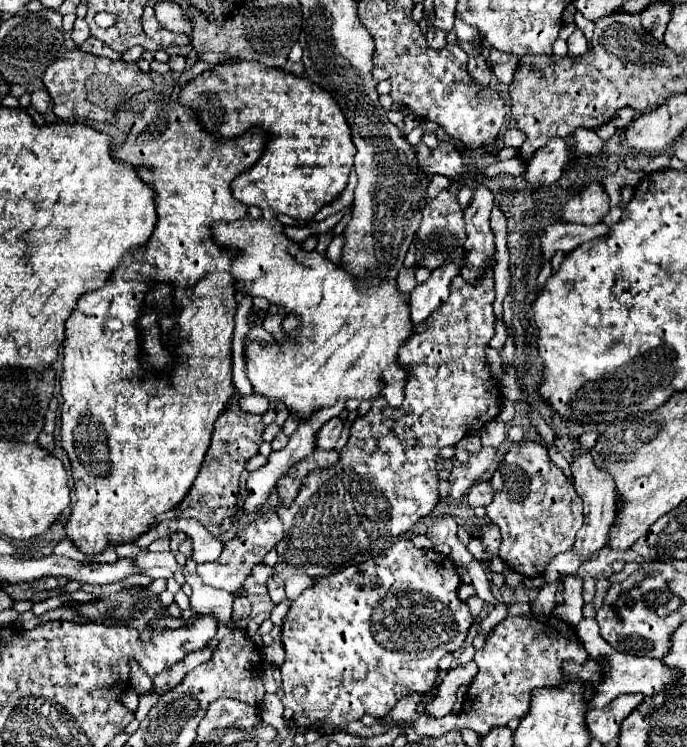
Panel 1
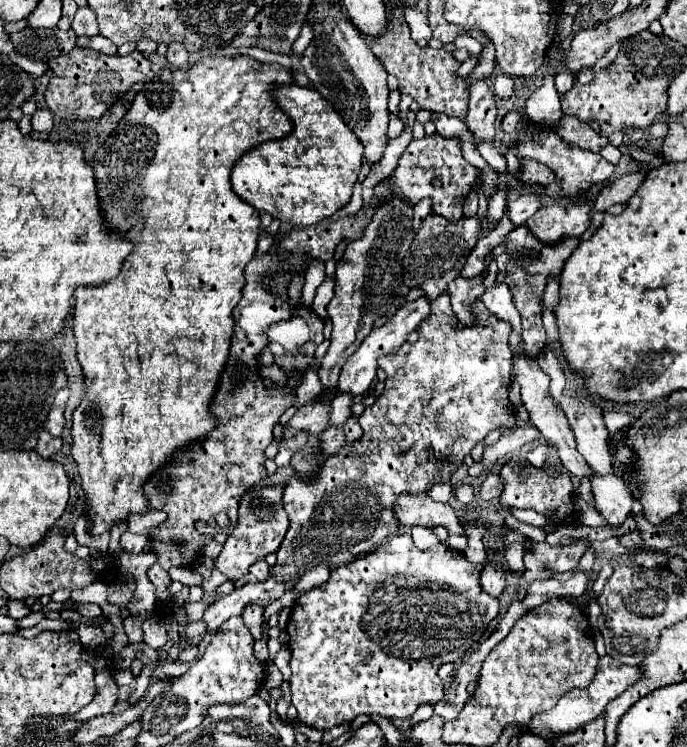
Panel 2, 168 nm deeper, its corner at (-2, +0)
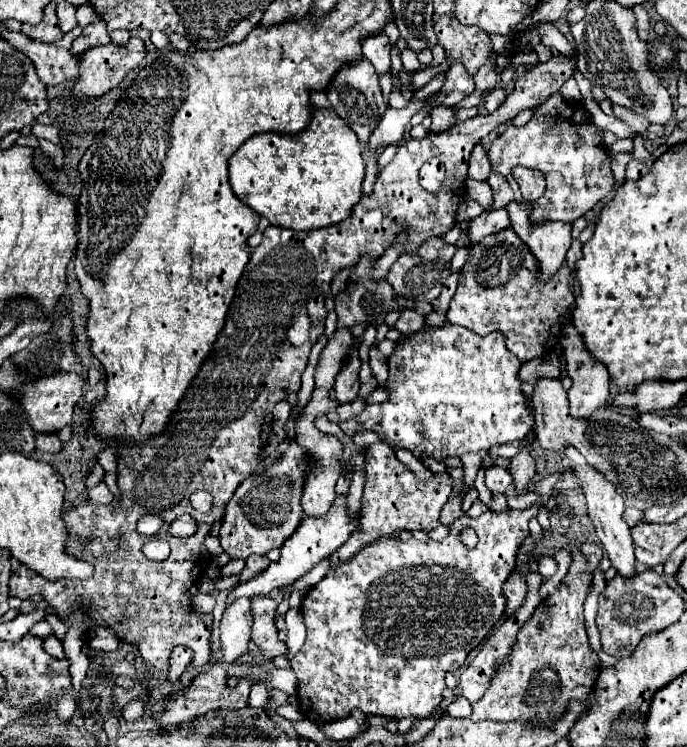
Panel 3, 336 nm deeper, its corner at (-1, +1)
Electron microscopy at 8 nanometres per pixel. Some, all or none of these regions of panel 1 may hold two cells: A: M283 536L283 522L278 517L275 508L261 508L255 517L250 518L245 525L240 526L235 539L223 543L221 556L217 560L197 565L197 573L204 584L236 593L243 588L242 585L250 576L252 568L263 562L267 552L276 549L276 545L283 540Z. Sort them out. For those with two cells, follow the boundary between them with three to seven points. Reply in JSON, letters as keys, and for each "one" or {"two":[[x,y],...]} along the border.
{"A":"one"}

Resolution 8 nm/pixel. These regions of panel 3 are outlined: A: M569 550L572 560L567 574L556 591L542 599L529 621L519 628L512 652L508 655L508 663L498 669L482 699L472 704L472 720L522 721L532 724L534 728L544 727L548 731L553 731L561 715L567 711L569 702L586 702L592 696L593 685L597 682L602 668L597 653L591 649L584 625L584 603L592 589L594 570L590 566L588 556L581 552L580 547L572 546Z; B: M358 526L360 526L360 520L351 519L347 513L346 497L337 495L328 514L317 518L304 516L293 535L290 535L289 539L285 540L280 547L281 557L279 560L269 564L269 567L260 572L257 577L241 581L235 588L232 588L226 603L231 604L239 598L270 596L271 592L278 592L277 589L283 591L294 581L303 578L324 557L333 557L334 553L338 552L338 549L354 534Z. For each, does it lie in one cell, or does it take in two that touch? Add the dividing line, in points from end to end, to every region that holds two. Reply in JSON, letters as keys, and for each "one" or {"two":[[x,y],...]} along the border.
{"A":"one","B":"one"}

